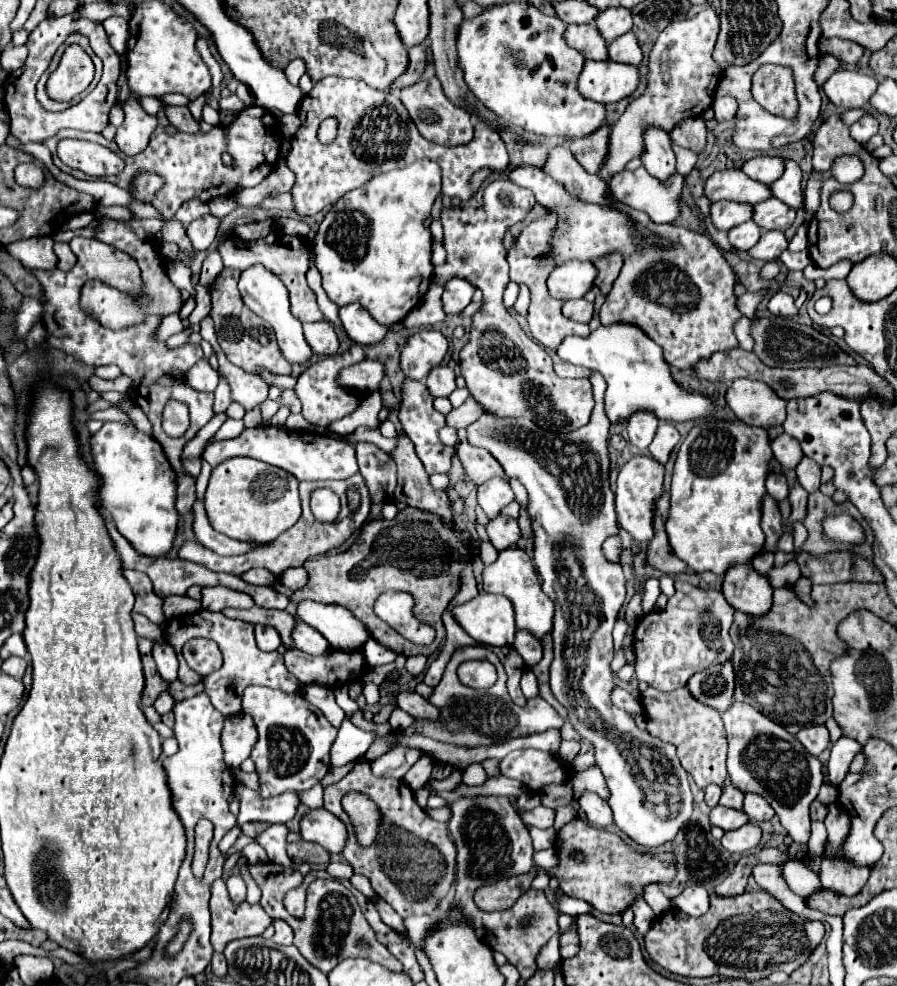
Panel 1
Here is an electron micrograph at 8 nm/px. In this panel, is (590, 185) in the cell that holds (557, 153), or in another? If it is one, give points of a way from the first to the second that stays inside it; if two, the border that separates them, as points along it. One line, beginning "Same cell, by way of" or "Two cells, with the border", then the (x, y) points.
Same cell, by way of (574, 170)

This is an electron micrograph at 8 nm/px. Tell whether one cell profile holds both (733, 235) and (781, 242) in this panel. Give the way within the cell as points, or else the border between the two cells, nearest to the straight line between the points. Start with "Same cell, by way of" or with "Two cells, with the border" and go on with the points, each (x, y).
Two cells, with the border (747, 252), (748, 250), (750, 250), (750, 248), (753, 248), (758, 243), (758, 240), (761, 236), (761, 231)

